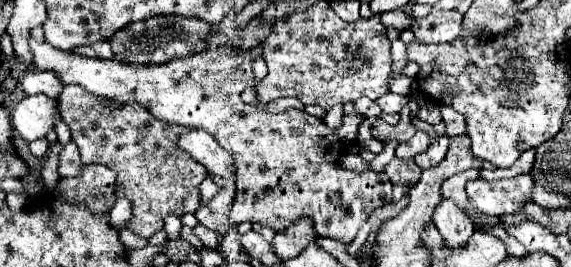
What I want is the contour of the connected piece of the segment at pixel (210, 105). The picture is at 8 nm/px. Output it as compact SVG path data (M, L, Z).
M33 38L29 46L33 64L39 70L55 70L63 84L79 84L95 96L123 104L135 100L163 122L195 126L213 134L231 152L237 166L237 194L231 208L233 224L249 220L279 232L299 218L313 218L319 236L349 244L365 218L375 208L391 202L393 184L385 172L345 172L339 164L341 154L351 142L357 142L357 128L365 120L361 114L351 112L355 102L343 104L341 126L331 130L321 118L307 116L303 110L291 108L291 112L267 114L241 100L241 92L267 74L263 58L253 50L235 50L223 44L187 58L143 66L85 58Z

